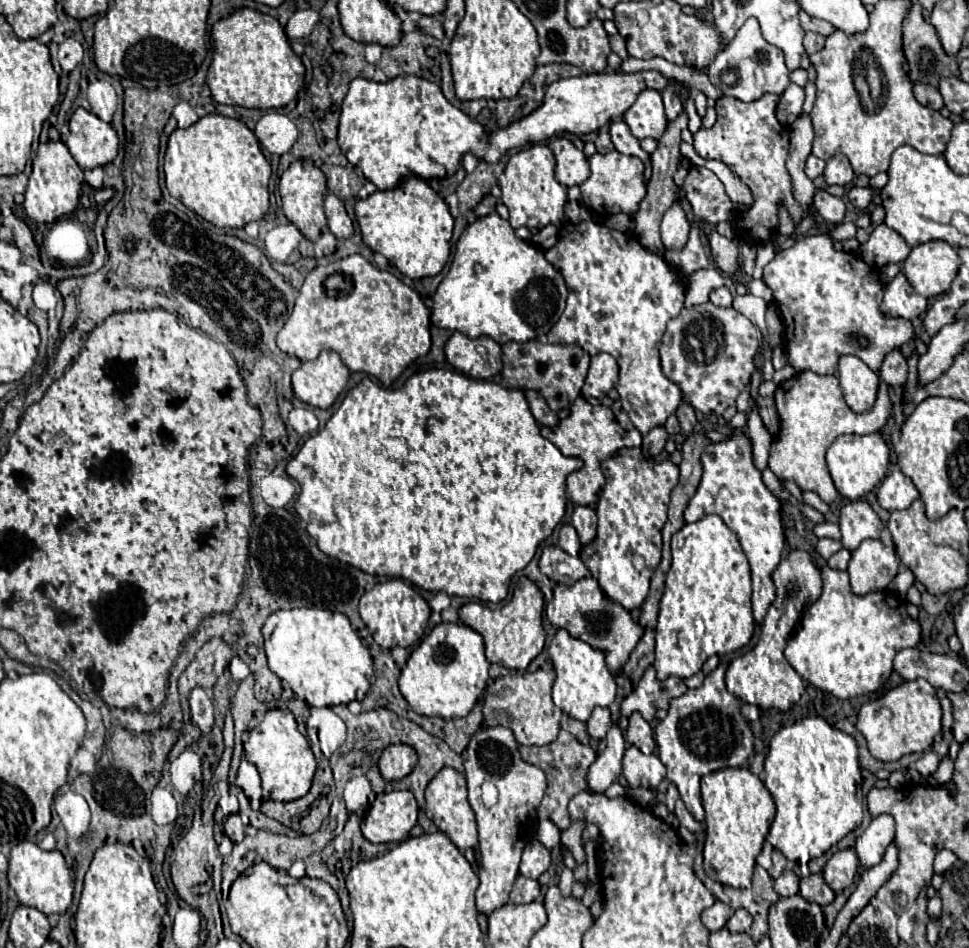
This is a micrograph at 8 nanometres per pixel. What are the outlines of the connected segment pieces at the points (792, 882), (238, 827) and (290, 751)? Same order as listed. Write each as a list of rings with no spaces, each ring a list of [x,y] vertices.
[[[790,870],[782,872],[782,876],[774,880],[774,890],[782,898],[788,898],[788,896],[798,894],[798,878],[796,878],[796,874],[790,872]]]
[[[232,814],[232,816],[226,818],[226,822],[224,822],[224,834],[232,842],[242,842],[242,838],[244,838],[244,824],[242,824],[242,820],[240,820],[238,814]]]
[[[286,708],[268,710],[264,720],[250,730],[244,740],[246,760],[258,768],[262,780],[262,796],[278,802],[292,802],[306,796],[316,772],[316,758],[308,740],[298,732],[294,714]]]

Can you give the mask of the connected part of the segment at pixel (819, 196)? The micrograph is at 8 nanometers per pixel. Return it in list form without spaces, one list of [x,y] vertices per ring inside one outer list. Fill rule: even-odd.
[[[818,188],[814,194],[814,208],[818,210],[820,218],[824,218],[828,224],[840,224],[846,212],[846,206],[842,202],[842,198],[832,196],[830,192],[826,192],[824,188]]]

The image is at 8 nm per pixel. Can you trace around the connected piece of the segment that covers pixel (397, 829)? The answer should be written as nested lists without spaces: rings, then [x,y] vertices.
[[[410,790],[382,792],[362,822],[362,834],[372,844],[402,842],[418,819],[418,805]]]

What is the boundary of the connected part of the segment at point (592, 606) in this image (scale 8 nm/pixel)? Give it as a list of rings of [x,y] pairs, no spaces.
[[[586,576],[584,580],[578,580],[572,586],[564,586],[558,584],[554,590],[554,598],[550,604],[550,612],[546,614],[546,618],[558,626],[564,628],[568,632],[572,632],[572,636],[592,644],[594,648],[604,650],[606,654],[606,664],[608,668],[616,674],[618,670],[622,670],[622,666],[626,664],[630,652],[634,650],[634,646],[638,644],[638,640],[642,638],[644,630],[632,620],[630,612],[624,610],[620,604],[608,600],[598,582],[590,576]]]

